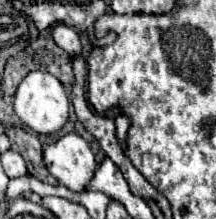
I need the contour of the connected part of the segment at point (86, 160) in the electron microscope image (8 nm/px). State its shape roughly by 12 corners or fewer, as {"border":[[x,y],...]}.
{"border":[[74,132],[44,146],[44,164],[72,192],[96,172]]}

